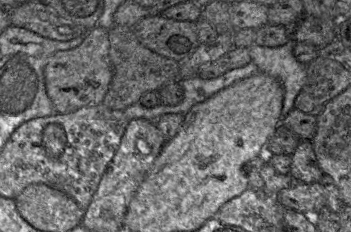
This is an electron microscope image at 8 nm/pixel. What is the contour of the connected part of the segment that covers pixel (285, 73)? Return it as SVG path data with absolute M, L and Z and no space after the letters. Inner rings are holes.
M295 41L278 47L253 44L248 47L250 59L264 72L280 81L283 87L281 121L294 109L294 101L306 80L306 65L293 54Z

